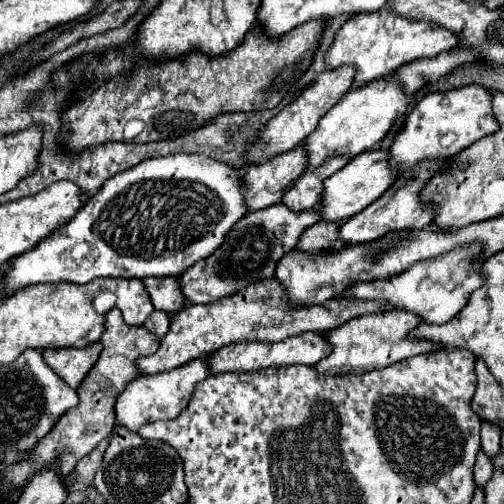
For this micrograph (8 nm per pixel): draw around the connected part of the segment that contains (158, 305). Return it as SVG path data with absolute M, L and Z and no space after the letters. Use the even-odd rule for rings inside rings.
M148 277L146 279L146 291L150 293L150 299L154 303L154 309L176 313L184 307L184 297L180 293L180 283L176 277Z

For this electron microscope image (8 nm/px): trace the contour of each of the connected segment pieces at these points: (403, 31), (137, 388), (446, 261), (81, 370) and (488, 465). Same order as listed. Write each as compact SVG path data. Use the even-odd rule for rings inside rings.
M380 9L374 13L360 13L360 17L350 17L338 29L330 49L324 53L324 61L332 69L340 65L354 65L354 87L362 87L370 81L392 75L402 65L450 51L456 43L458 39L448 29L440 29L438 25L430 25L426 21L410 21L392 11Z
M196 359L190 361L188 365L182 365L178 369L172 369L168 373L160 373L160 375L142 375L136 377L134 381L130 381L126 385L126 389L118 395L114 411L116 411L116 425L124 427L132 433L138 433L138 429L146 423L154 423L158 419L176 419L182 409L188 405L196 385L206 379L210 373L206 369L204 359Z
M478 245L456 249L444 257L422 261L406 269L404 273L384 279L384 281L360 281L340 295L340 299L354 301L382 301L388 303L396 311L410 311L422 323L448 323L468 301L468 293L482 285L480 263L476 263L476 255L480 253Z
M92 343L82 349L46 349L42 353L44 361L50 365L58 377L62 377L72 389L78 389L86 373L92 369L92 365L98 361L102 353L100 343Z
M480 451L478 459L476 459L476 465L474 465L474 481L476 481L476 485L478 485L480 489L484 489L486 481L490 481L490 477L492 477L492 473L494 473L492 461Z

